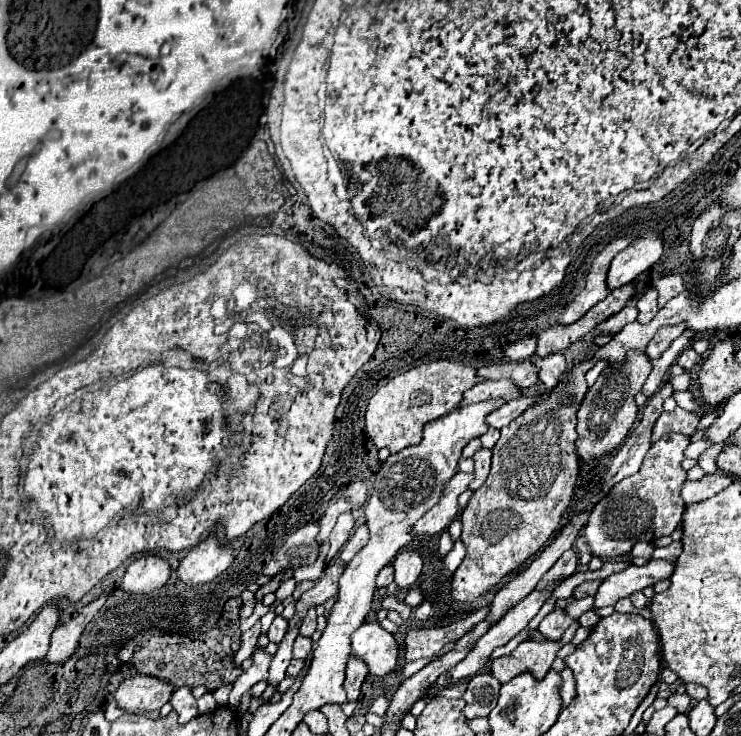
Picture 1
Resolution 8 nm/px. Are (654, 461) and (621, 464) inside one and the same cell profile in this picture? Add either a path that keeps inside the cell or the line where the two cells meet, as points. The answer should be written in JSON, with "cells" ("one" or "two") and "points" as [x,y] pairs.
{"cells":"two","points":[[591,511],[592,507],[617,482],[639,471],[647,452],[651,449],[652,443]]}

